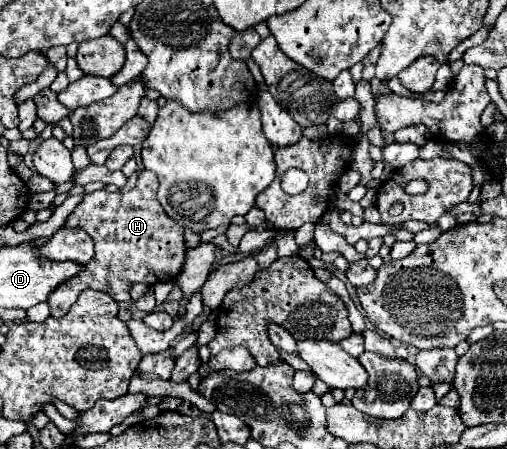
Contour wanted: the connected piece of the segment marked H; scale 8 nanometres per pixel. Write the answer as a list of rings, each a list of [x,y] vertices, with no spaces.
[[[142,169],[138,173],[136,187],[128,193],[102,189],[84,195],[82,203],[70,213],[64,227],[84,229],[94,239],[96,255],[90,263],[84,265],[84,273],[80,273],[78,277],[70,277],[64,285],[60,285],[60,289],[54,289],[48,295],[52,317],[64,317],[80,291],[88,287],[104,291],[114,301],[122,303],[130,301],[130,287],[134,283],[144,283],[152,287],[162,281],[172,281],[182,271],[186,259],[184,229],[164,213],[156,191],[156,173]]]

